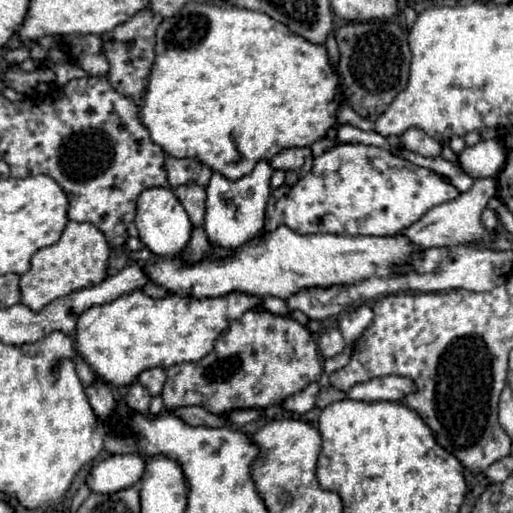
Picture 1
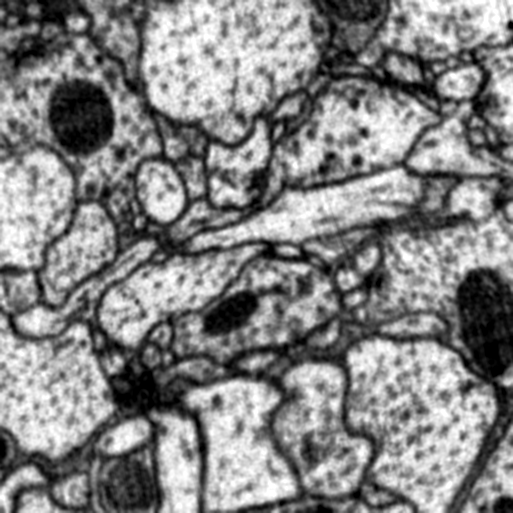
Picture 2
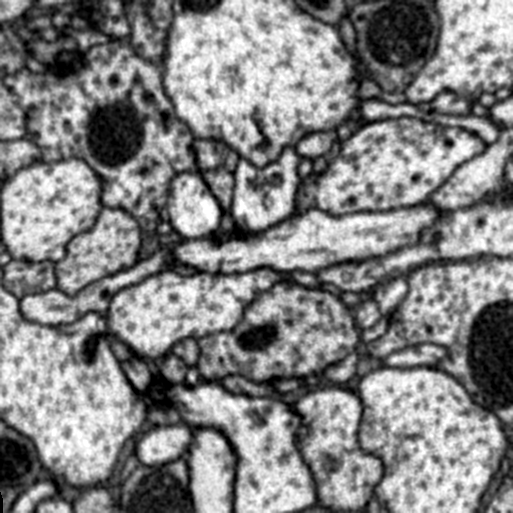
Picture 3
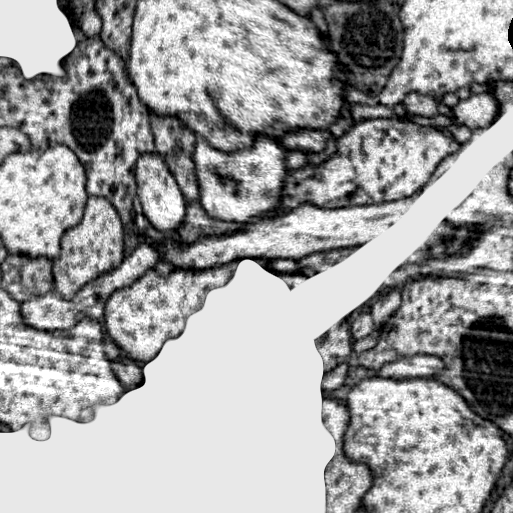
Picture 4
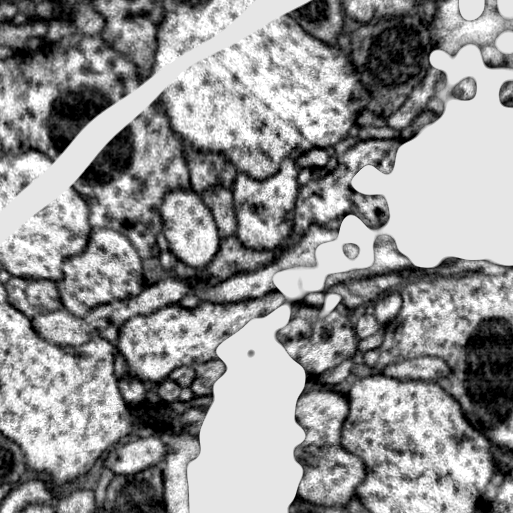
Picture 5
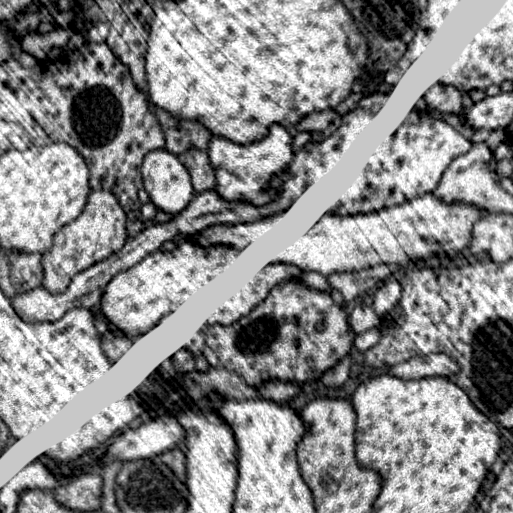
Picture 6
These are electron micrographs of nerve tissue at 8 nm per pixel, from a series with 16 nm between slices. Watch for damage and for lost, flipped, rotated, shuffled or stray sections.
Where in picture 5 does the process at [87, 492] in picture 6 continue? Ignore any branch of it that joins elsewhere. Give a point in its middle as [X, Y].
[79, 509]

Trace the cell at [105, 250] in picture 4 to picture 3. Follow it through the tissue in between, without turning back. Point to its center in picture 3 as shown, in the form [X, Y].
[110, 248]

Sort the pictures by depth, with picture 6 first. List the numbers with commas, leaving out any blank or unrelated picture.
6, 2, 5, 4, 1, 3

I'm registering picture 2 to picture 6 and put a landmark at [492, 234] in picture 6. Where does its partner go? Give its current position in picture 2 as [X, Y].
[471, 196]

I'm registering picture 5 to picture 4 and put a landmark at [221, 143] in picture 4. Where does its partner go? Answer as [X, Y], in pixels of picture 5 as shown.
[258, 173]

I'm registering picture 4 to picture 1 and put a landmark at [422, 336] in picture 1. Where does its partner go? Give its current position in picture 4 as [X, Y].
[445, 318]

